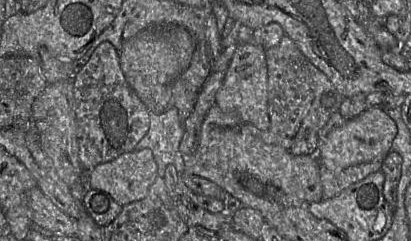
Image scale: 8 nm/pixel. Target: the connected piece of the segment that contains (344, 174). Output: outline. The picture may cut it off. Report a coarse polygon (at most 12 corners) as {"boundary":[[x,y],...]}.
{"boundary":[[382,161],[330,171],[319,163],[323,199],[381,170]]}

